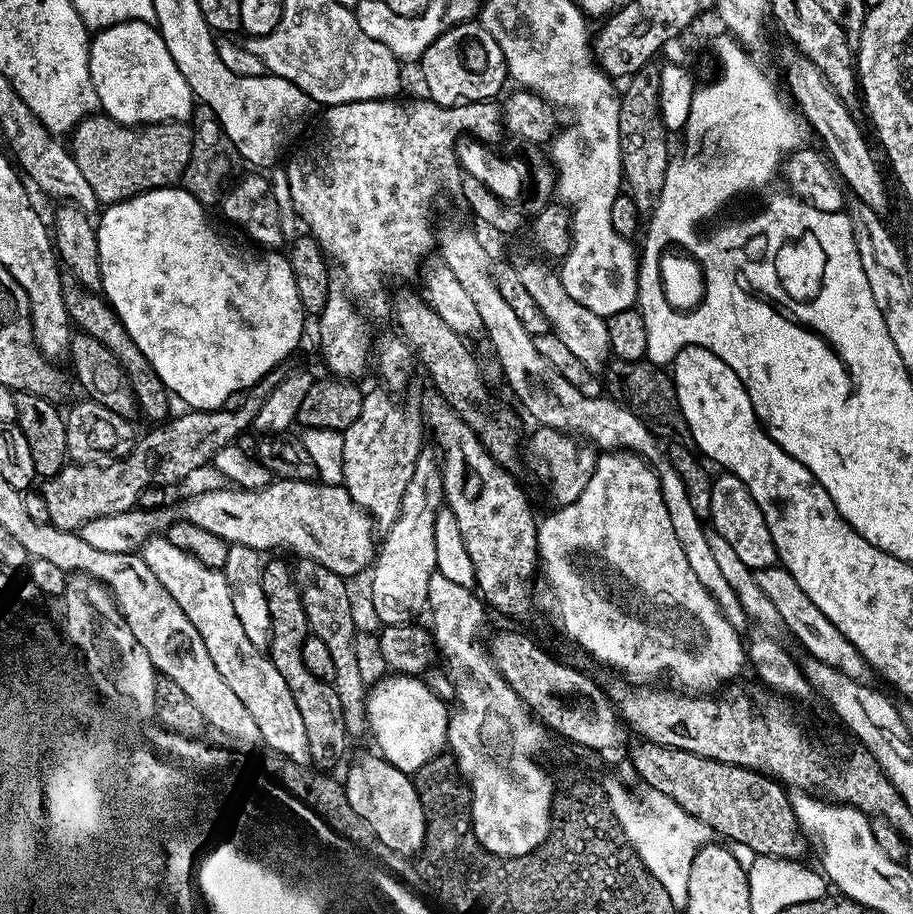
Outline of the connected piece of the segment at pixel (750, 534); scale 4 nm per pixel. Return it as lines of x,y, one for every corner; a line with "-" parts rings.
724,470
712,482
710,490
710,510
707,519
712,520
715,535
726,538
738,558
746,562
753,570
771,568
777,563
778,557
774,538
770,538
770,526
766,526
766,518
762,518
762,510
758,510
758,502
750,494
750,490
734,473

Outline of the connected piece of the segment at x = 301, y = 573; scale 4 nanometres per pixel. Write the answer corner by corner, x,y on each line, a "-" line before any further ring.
297,559
294,564
296,585
302,598
302,608
306,610
308,630
311,635
322,638
323,644
329,648
333,659
335,678
333,688
342,705
345,733
352,738
364,734
367,729
367,689
362,680
356,657
356,616
352,613
352,596
348,593
349,581
345,577
334,574
326,566
316,560

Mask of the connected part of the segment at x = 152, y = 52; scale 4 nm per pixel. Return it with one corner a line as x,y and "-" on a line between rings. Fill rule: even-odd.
127,20
121,24
110,24
99,29
88,45
88,65
94,90
100,99
103,115
129,126
188,122
194,116
194,97
186,78
178,70
174,58
166,50
166,42
149,21

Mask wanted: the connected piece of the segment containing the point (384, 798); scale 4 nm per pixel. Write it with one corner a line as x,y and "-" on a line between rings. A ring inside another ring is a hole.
379,754
373,756
360,756
348,768
348,777
343,777
346,798
349,799
355,813
360,814
372,827
377,841
380,841
386,849
400,852
404,858
419,853
424,847
424,810
422,802
416,793
416,785
413,777
407,772
398,770
389,760

